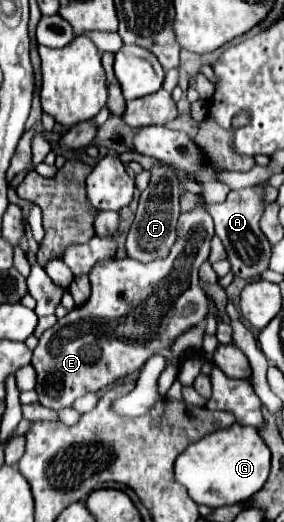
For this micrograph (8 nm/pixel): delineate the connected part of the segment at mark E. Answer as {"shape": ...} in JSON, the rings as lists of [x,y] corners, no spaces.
{"shape":[[[202,206],[194,208],[178,220],[178,238],[166,258],[156,262],[140,264],[132,258],[116,258],[108,262],[98,262],[90,272],[92,294],[88,302],[80,308],[74,308],[68,316],[58,320],[50,330],[44,332],[38,346],[34,348],[32,366],[38,374],[36,392],[40,404],[52,410],[72,406],[72,402],[86,392],[98,392],[114,384],[118,378],[124,378],[144,366],[144,362],[154,356],[158,350],[172,348],[172,342],[188,328],[194,328],[204,322],[208,314],[208,298],[198,284],[198,268],[210,254],[210,240],[214,236],[214,222],[204,212]]]}

